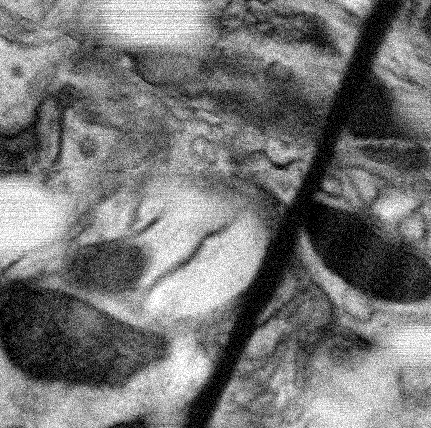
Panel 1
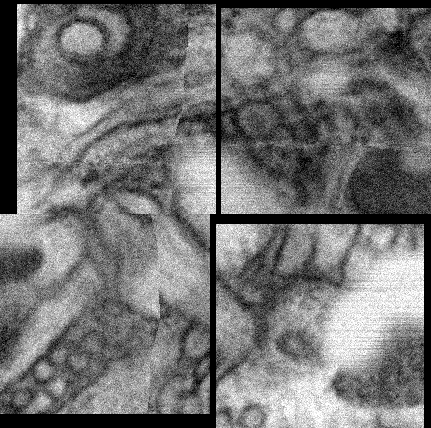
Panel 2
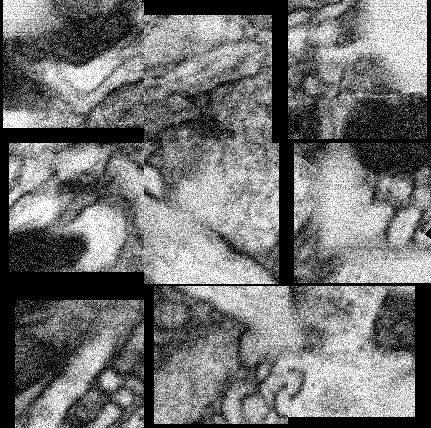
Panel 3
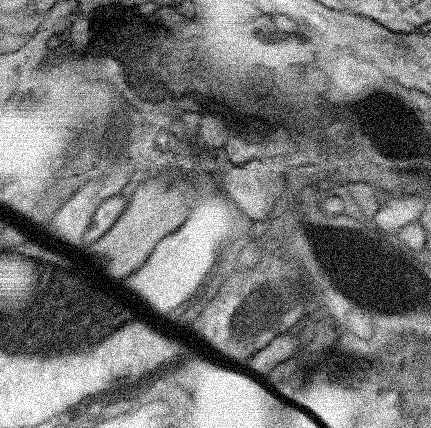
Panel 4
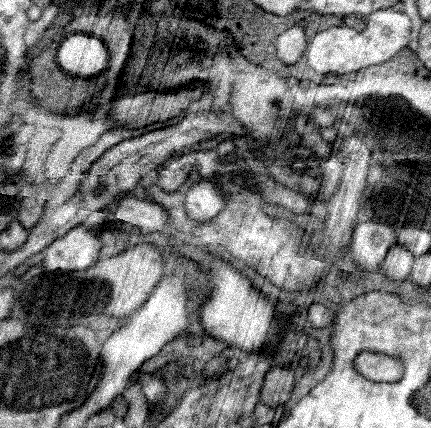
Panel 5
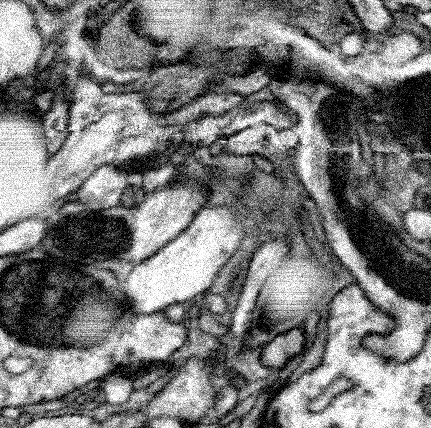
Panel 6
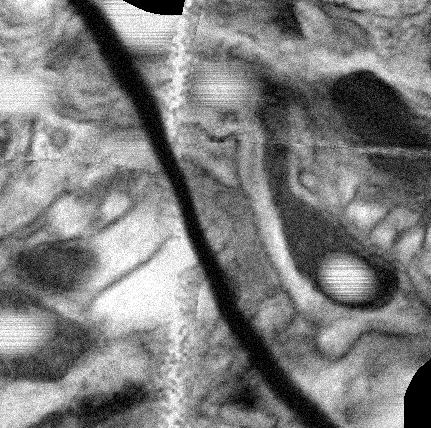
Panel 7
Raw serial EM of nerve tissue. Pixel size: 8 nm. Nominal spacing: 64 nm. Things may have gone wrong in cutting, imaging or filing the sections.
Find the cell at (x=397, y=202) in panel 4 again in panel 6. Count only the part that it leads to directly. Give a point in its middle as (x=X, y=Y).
(x=423, y=225)

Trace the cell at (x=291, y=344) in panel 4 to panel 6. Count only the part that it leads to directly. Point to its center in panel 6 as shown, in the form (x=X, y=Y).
(x=275, y=356)

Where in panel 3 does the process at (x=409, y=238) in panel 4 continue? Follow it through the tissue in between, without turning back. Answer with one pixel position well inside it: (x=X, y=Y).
(x=399, y=238)

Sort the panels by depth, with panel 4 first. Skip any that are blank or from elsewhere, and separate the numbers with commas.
4, 1, 7, 6, 5, 2, 3

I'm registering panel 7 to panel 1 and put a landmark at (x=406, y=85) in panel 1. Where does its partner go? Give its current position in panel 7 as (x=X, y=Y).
(x=419, y=99)

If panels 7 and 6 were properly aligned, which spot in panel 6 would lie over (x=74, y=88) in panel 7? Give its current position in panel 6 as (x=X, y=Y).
(x=110, y=59)

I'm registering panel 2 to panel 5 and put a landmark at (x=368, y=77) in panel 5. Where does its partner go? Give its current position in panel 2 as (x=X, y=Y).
(x=356, y=63)

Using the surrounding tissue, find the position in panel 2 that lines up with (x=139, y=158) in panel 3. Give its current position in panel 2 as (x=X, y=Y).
(x=122, y=198)

